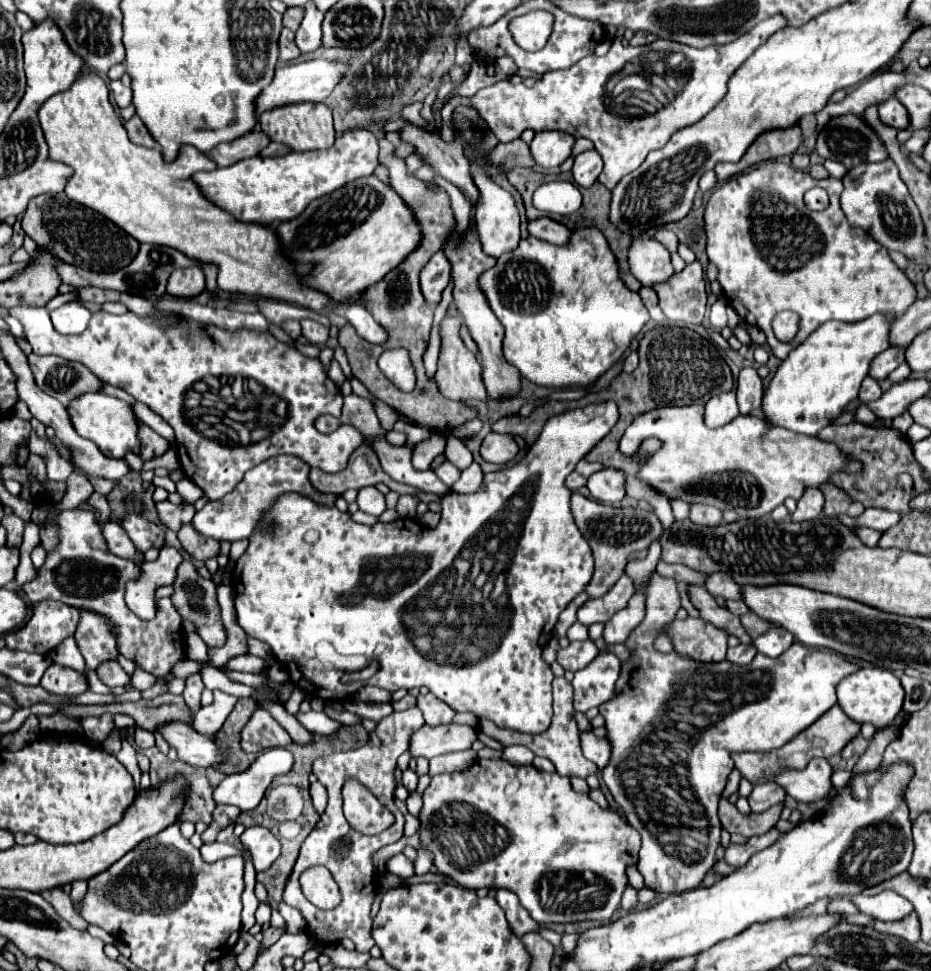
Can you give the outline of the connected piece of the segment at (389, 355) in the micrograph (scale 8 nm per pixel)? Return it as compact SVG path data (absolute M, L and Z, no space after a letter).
M404 348L385 350L378 359L378 366L399 390L411 392L415 388L415 372Z

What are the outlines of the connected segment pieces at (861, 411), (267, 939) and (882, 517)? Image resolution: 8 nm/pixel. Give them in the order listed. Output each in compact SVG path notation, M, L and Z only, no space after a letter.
M863 404L857 409L854 421L865 425L872 425L879 421L879 419L871 412L867 405Z
M269 926L265 932L263 932L263 940L261 940L261 946L259 946L259 952L261 950L265 950L265 948L269 948L271 944L275 944L279 938L281 938L281 934L283 934L283 930L279 930L279 928L273 928L273 926Z
M867 508L859 518L851 518L851 516L841 514L839 520L849 526L851 530L855 530L857 526L869 526L877 532L885 532L889 530L895 522L899 522L899 518L903 518L901 512L891 512L891 510L879 510L879 508Z

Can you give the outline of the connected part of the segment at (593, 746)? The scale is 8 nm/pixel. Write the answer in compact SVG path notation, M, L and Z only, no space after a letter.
M585 732L581 734L581 748L585 758L595 762L599 770L603 770L603 766L607 766L607 762L611 760L611 744L607 742L607 738L599 738L591 732Z

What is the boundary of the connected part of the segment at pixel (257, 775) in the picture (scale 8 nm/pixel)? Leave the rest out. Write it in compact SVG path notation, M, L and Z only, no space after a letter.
M287 748L265 750L249 770L227 776L213 792L213 800L219 806L237 806L239 810L253 810L261 802L265 790L271 784L271 776L287 774L293 766L293 754Z

